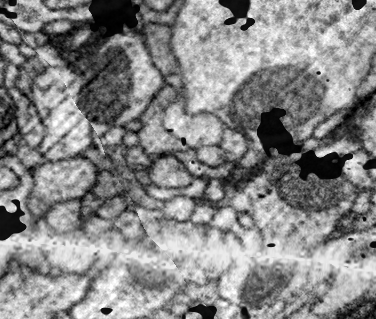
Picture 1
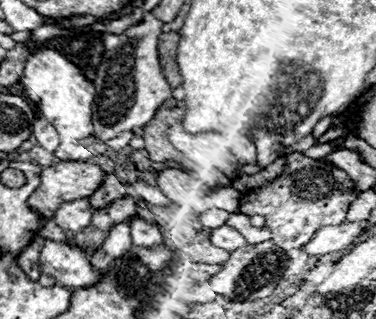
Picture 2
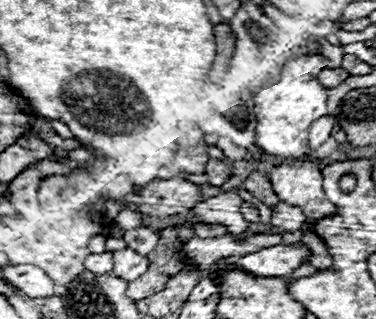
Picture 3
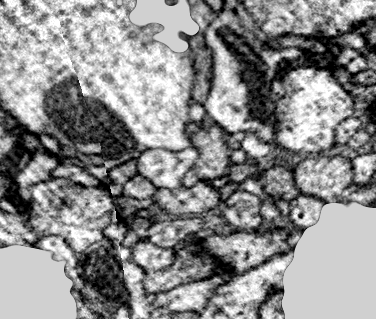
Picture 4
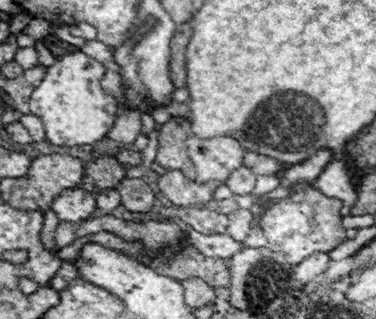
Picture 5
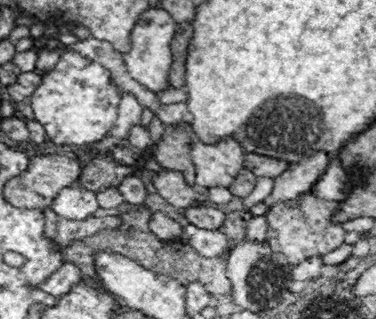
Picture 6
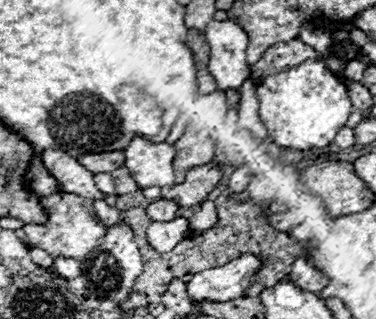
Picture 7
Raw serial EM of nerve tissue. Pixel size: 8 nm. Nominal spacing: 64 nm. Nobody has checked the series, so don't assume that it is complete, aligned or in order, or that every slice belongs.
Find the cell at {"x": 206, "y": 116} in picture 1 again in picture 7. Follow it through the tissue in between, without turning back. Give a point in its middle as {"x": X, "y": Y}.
{"x": 151, "y": 165}

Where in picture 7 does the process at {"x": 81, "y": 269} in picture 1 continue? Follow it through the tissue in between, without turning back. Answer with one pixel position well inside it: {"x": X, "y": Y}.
{"x": 222, "y": 285}

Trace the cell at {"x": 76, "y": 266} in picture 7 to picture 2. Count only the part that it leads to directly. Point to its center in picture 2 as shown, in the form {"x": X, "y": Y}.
{"x": 333, "y": 238}

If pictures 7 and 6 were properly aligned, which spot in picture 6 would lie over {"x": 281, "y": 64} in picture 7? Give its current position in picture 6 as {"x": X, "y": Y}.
{"x": 100, "y": 59}

